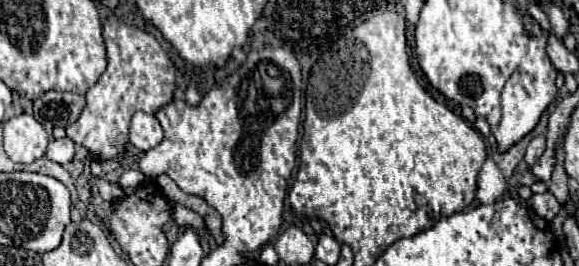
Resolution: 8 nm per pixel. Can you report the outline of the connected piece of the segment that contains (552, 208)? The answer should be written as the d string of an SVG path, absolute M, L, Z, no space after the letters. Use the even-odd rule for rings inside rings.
M542 193L542 195L532 195L530 205L538 217L544 217L548 223L560 213L560 203L552 193Z

